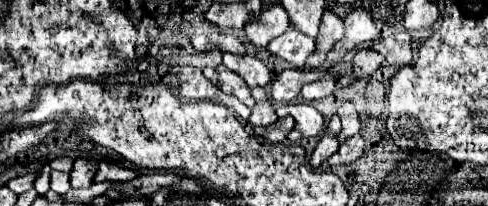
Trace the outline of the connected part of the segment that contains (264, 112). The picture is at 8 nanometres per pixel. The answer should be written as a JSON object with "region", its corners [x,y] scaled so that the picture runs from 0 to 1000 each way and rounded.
{"region":[[[531,485],[514,534],[510,602],[514,612],[551,612],[559,592],[568,592],[568,553],[564,553],[559,505],[551,485]]]}

